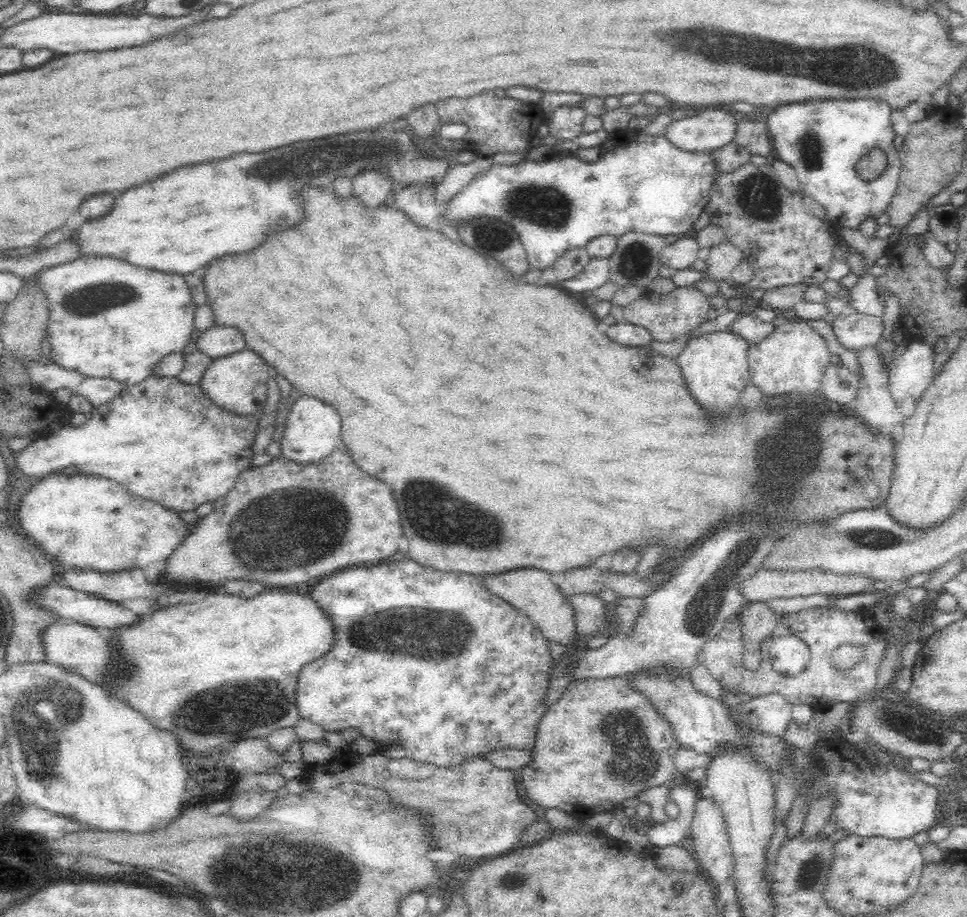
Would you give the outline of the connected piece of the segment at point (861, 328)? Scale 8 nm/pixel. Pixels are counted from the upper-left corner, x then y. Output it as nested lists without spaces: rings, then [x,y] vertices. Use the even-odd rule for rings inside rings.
[[[856,310],[840,313],[832,322],[839,342],[849,349],[876,345],[884,336],[884,321],[880,315]]]

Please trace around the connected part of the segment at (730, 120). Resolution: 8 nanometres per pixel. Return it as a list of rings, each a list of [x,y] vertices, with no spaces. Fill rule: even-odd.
[[[725,105],[703,107],[693,116],[674,119],[665,136],[683,150],[714,152],[737,140],[740,120]]]

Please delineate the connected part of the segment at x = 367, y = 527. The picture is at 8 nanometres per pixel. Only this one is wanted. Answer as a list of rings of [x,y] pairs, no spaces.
[[[339,445],[334,447],[324,458],[321,458],[318,462],[303,463],[294,460],[287,459],[284,456],[274,458],[266,465],[253,466],[246,470],[246,472],[239,474],[236,484],[232,490],[224,496],[213,502],[213,510],[206,516],[198,519],[193,525],[193,530],[178,549],[167,560],[166,566],[166,578],[171,580],[178,580],[179,582],[206,582],[212,588],[224,584],[232,578],[252,578],[252,580],[260,580],[264,582],[266,587],[292,587],[294,586],[310,586],[314,582],[319,581],[325,574],[334,574],[340,570],[346,570],[353,568],[354,566],[366,566],[367,564],[379,564],[381,562],[387,562],[391,559],[395,559],[398,556],[403,555],[405,548],[405,534],[400,522],[400,510],[398,510],[398,502],[394,498],[394,492],[392,492],[392,486],[378,480],[378,478],[372,478],[370,474],[362,472],[356,463],[354,457],[350,454],[350,451],[344,446]]]

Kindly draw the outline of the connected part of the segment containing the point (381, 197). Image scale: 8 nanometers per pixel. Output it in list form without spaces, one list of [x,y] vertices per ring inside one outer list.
[[[364,173],[354,178],[353,198],[360,203],[360,209],[364,211],[383,208],[386,198],[390,196],[392,188],[390,181],[381,174]]]

